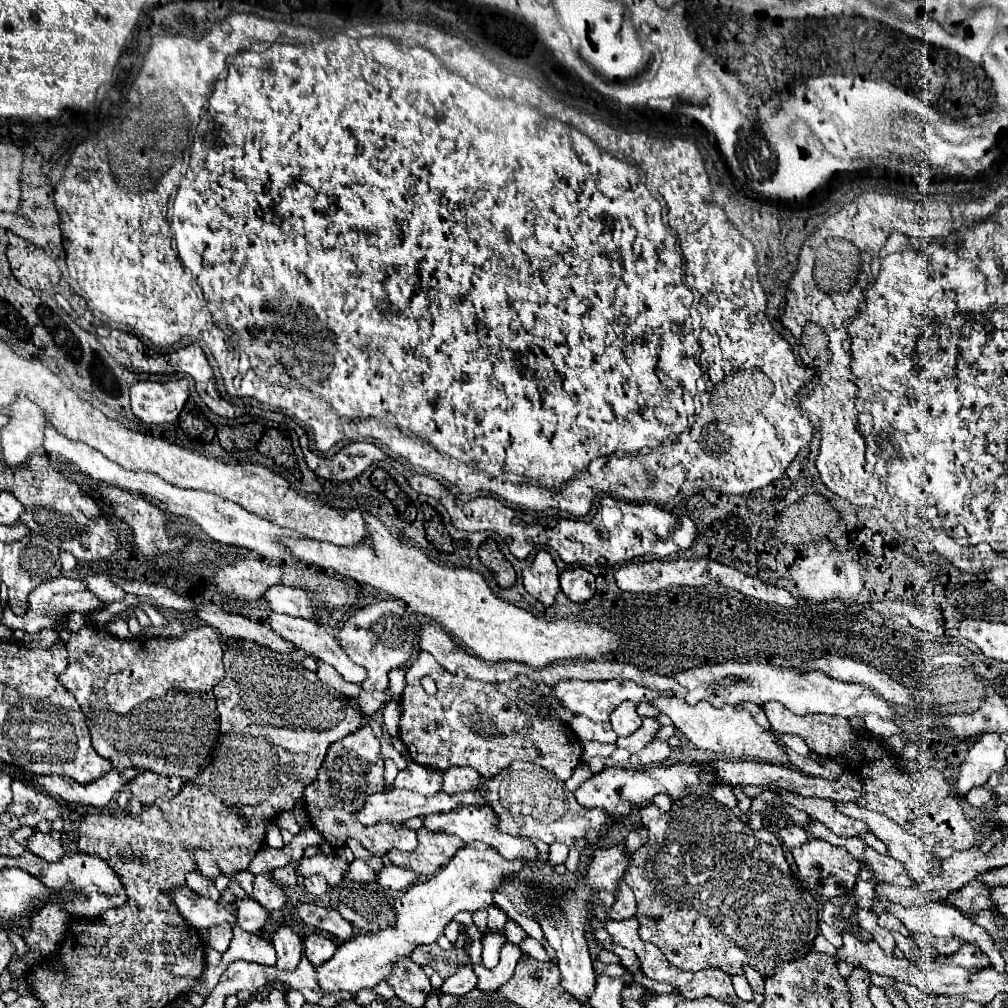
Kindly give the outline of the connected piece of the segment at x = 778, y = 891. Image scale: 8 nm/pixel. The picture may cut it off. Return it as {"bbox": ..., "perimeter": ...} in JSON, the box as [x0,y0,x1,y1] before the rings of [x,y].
{"bbox":[625,796,819,976],"perimeter":[[[687,796],[687,798],[681,798],[681,800],[675,800],[671,810],[667,814],[661,814],[653,804],[641,808],[641,822],[649,828],[649,840],[645,846],[641,846],[635,854],[633,854],[633,860],[629,862],[629,872],[625,874],[625,882],[627,886],[633,890],[635,898],[637,898],[637,922],[639,922],[639,936],[641,940],[645,942],[651,942],[655,944],[665,956],[667,960],[681,968],[681,970],[703,970],[703,968],[721,968],[723,972],[727,972],[729,976],[733,974],[743,974],[743,968],[745,966],[751,966],[753,970],[757,970],[761,976],[771,976],[777,968],[779,962],[789,962],[789,960],[797,960],[801,956],[805,956],[817,936],[817,930],[819,930],[819,922],[817,922],[817,902],[813,900],[813,896],[801,888],[799,880],[791,874],[789,870],[789,864],[785,860],[785,852],[783,852],[783,846],[779,842],[779,838],[761,828],[761,830],[753,830],[751,826],[739,822],[739,818],[733,814],[731,808],[727,808],[725,804],[719,804],[717,800],[713,800],[711,796],[703,796],[703,798],[697,798],[697,796]]]}

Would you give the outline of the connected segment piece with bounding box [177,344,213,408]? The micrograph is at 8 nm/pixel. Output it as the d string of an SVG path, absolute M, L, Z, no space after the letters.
M189 344L181 350L177 350L177 358L179 358L179 370L193 376L199 396L203 398L203 402L209 408L213 408L213 400L207 394L207 384L213 378L213 370L211 370L209 360L207 360L205 352L201 350L201 346L199 344Z

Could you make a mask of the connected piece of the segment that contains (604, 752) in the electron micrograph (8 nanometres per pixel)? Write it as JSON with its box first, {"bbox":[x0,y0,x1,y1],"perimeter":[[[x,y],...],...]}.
{"bbox":[582,741,616,763],"perimeter":[[[583,741],[582,760],[588,763],[594,757],[609,757],[616,749],[616,744],[601,744],[593,741]]]}

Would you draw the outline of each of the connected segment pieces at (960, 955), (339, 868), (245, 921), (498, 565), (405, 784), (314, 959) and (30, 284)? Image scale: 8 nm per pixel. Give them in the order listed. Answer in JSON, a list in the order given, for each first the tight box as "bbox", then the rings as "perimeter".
[{"bbox":[947,942,989,972],"perimeter":[[[963,942],[963,946],[961,946],[959,952],[947,956],[947,962],[963,966],[963,968],[969,968],[971,972],[979,972],[979,970],[983,970],[983,968],[989,966],[987,954],[981,952],[981,948],[977,948],[971,942]]]},{"bbox":[295,856,347,884],"perimeter":[[[311,856],[311,858],[303,858],[295,872],[297,876],[311,876],[311,874],[323,874],[327,878],[329,884],[337,884],[341,882],[343,872],[347,870],[347,862],[343,862],[337,856]]]},{"bbox":[231,898,267,934],"perimeter":[[[235,898],[231,902],[235,906],[235,914],[237,914],[237,926],[241,926],[247,932],[259,934],[263,930],[263,926],[267,924],[267,910],[253,898]]]},{"bbox":[479,538,517,588],"perimeter":[[[487,538],[481,544],[479,558],[481,558],[483,566],[487,566],[493,572],[493,576],[501,588],[511,588],[515,584],[515,580],[517,580],[515,570],[511,566],[511,562],[503,556],[503,552],[497,548],[497,542],[493,538]]]},{"bbox":[393,764,441,796],"perimeter":[[[411,764],[409,768],[401,770],[393,782],[395,788],[405,788],[409,792],[417,792],[423,796],[433,796],[441,792],[441,776],[435,768]]]},{"bbox":[305,934,337,966],"perimeter":[[[323,934],[305,936],[305,956],[313,966],[321,966],[323,962],[327,962],[335,950],[337,950],[337,942]]]},{"bbox":[7,238,61,294],"perimeter":[[[17,238],[17,242],[9,244],[7,260],[9,260],[13,276],[25,288],[53,294],[55,290],[51,288],[51,282],[61,282],[55,262],[45,254],[43,248],[29,244],[27,240]]]}]

